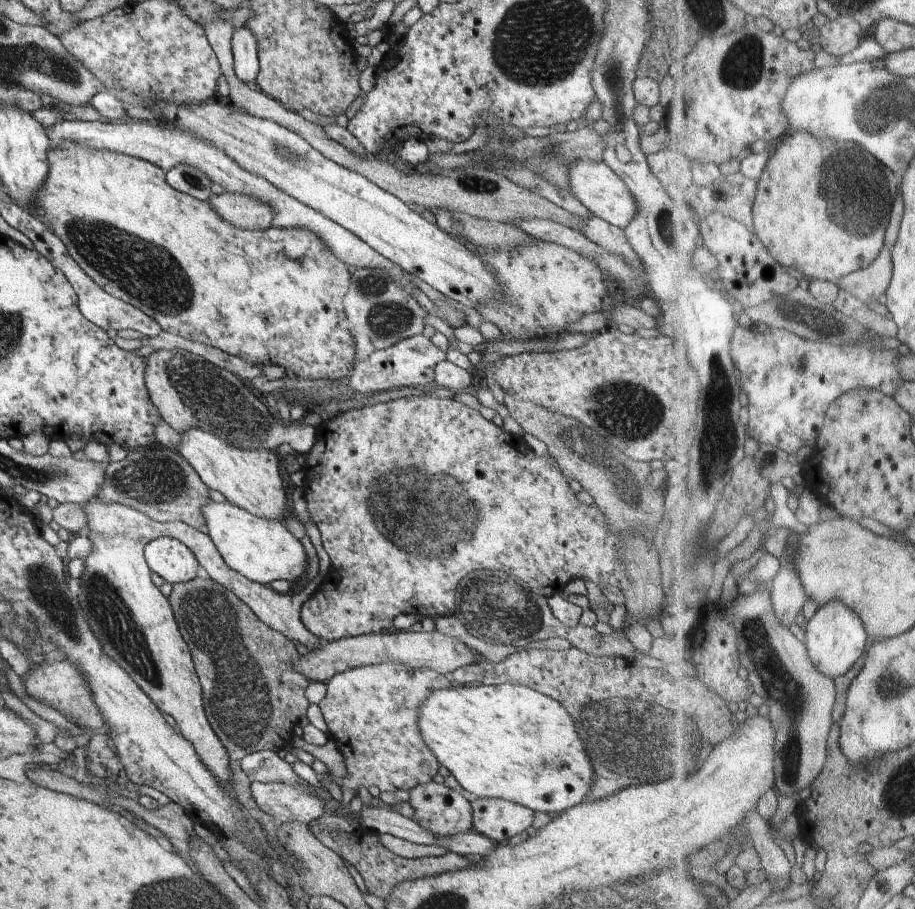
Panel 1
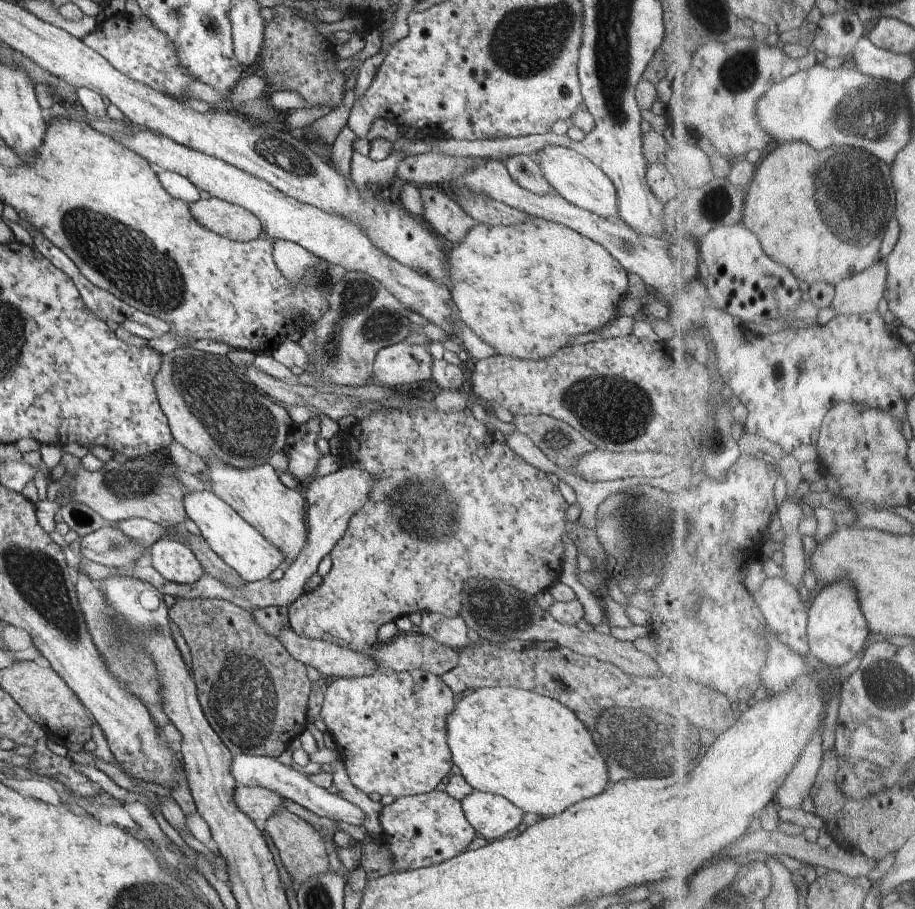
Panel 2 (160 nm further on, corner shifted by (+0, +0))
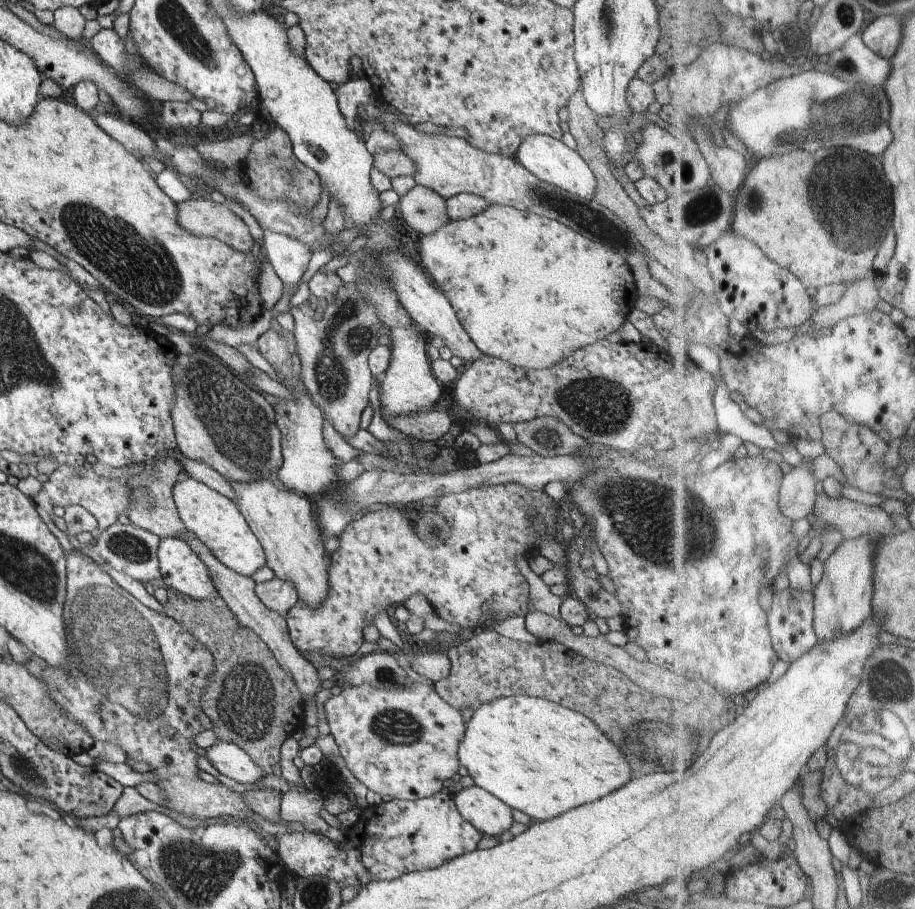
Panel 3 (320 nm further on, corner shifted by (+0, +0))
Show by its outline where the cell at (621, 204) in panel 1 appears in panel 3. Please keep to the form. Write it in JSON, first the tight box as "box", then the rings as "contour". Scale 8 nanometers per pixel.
{"box":[514,134,598,199],"contour":[[[532,134],[530,138],[524,138],[524,142],[520,144],[514,158],[536,178],[540,178],[564,192],[574,194],[578,198],[594,199],[594,190],[598,186],[596,176],[577,150],[568,148],[562,140],[556,140],[547,135]]]}

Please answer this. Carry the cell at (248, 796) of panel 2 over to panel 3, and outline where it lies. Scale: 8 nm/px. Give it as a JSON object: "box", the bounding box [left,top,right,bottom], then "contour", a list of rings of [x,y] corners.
{"box":[24,549,252,821],"contour":[[[75,549],[70,554],[64,551],[64,554],[68,590],[64,612],[68,626],[66,666],[54,668],[36,656],[28,658],[24,666],[44,682],[48,696],[94,741],[112,742],[126,752],[129,763],[146,762],[150,766],[152,774],[158,775],[158,783],[154,784],[164,790],[164,798],[168,800],[164,804],[166,814],[182,812],[190,818],[208,817],[210,820],[228,815],[249,821],[252,808],[246,804],[244,793],[198,778],[200,770],[196,760],[202,752],[193,744],[193,739],[204,730],[196,716],[202,711],[200,698],[207,688],[208,676],[216,670],[211,651],[176,620],[139,603],[138,598],[116,584],[101,566],[81,551]]]}

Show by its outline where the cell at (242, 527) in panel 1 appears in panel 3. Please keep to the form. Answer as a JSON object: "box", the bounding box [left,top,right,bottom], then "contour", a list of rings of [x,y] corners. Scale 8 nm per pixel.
{"box":[173,477,266,577],"contour":[[[191,477],[177,482],[173,494],[176,509],[186,530],[193,532],[201,543],[206,544],[214,557],[217,557],[228,569],[249,577],[266,566],[264,548],[254,532],[250,531],[250,526],[240,514],[234,501]]]}

